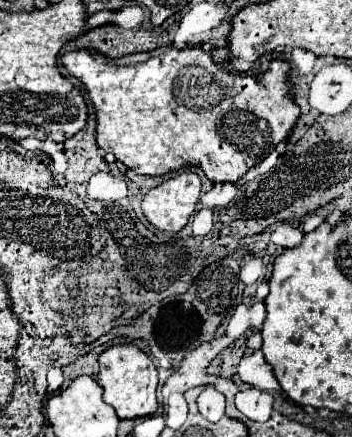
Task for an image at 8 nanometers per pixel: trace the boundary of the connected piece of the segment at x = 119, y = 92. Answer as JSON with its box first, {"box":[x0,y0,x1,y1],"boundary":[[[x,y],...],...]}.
{"box":[62,47,300,183],"boundary":[[[158,47],[148,53],[114,59],[114,63],[100,53],[70,51],[62,57],[62,63],[72,77],[84,83],[94,103],[98,147],[116,155],[118,161],[138,175],[166,175],[190,165],[200,167],[214,183],[236,183],[290,135],[300,117],[300,107],[294,103],[292,85],[288,83],[292,65],[282,59],[274,59],[266,73],[254,75],[234,75],[222,69],[200,47]]]}

